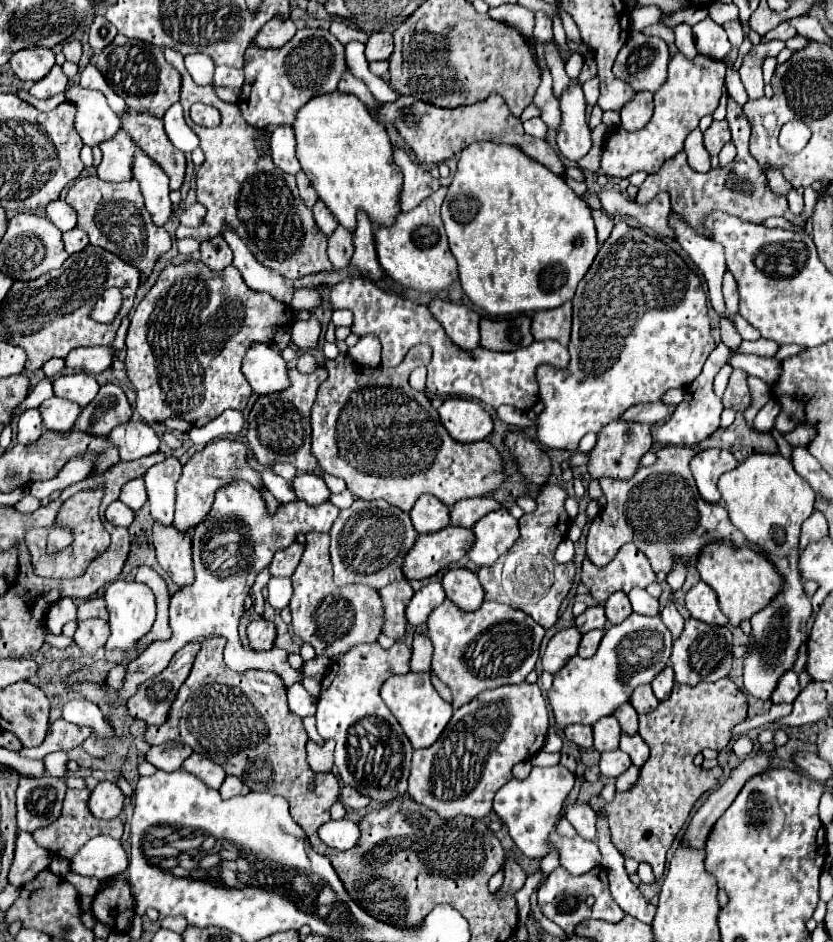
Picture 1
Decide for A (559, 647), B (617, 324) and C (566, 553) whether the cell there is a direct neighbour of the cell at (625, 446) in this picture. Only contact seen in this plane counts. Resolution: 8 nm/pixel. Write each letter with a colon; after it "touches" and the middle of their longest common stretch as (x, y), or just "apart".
A: apart
B: touches (607, 424)
C: apart

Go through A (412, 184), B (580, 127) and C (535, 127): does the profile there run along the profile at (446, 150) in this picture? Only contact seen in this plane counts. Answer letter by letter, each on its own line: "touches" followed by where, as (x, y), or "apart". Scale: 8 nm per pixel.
A: touches (413, 156)
B: touches (561, 157)
C: touches (530, 134)

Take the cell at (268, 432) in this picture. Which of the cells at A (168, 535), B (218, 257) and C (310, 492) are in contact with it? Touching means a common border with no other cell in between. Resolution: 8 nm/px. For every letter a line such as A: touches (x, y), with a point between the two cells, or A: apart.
A: apart
B: apart
C: touches (305, 472)

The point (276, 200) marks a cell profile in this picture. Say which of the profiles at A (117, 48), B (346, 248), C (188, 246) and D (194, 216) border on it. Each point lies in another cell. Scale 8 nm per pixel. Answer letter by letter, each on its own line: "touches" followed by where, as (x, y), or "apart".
A: touches (176, 70)
B: touches (327, 254)
C: touches (190, 238)
D: touches (202, 221)

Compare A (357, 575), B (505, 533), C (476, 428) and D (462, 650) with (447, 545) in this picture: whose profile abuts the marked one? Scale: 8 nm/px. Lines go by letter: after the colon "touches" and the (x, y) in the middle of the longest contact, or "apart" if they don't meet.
A: touches (406, 555)
B: touches (474, 540)
C: apart
D: apart

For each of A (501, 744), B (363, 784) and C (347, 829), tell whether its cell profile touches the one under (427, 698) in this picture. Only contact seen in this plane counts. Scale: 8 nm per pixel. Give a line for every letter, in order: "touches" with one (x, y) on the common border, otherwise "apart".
A: touches (438, 735)
B: touches (390, 710)
C: apart

